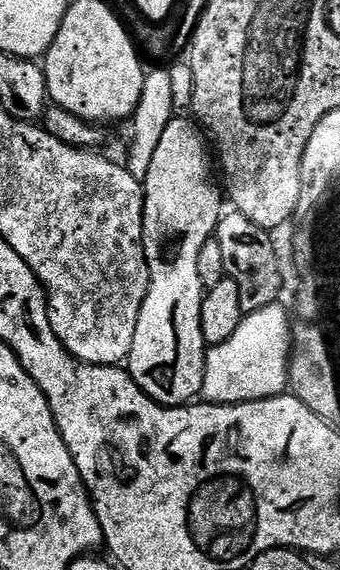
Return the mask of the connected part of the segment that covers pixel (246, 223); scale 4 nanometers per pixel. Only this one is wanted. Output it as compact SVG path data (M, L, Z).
M229 210L220 217L215 237L224 254L228 277L231 277L238 285L243 314L251 314L276 303L282 295L283 282L279 275L277 257L269 232L253 224L243 213Z

